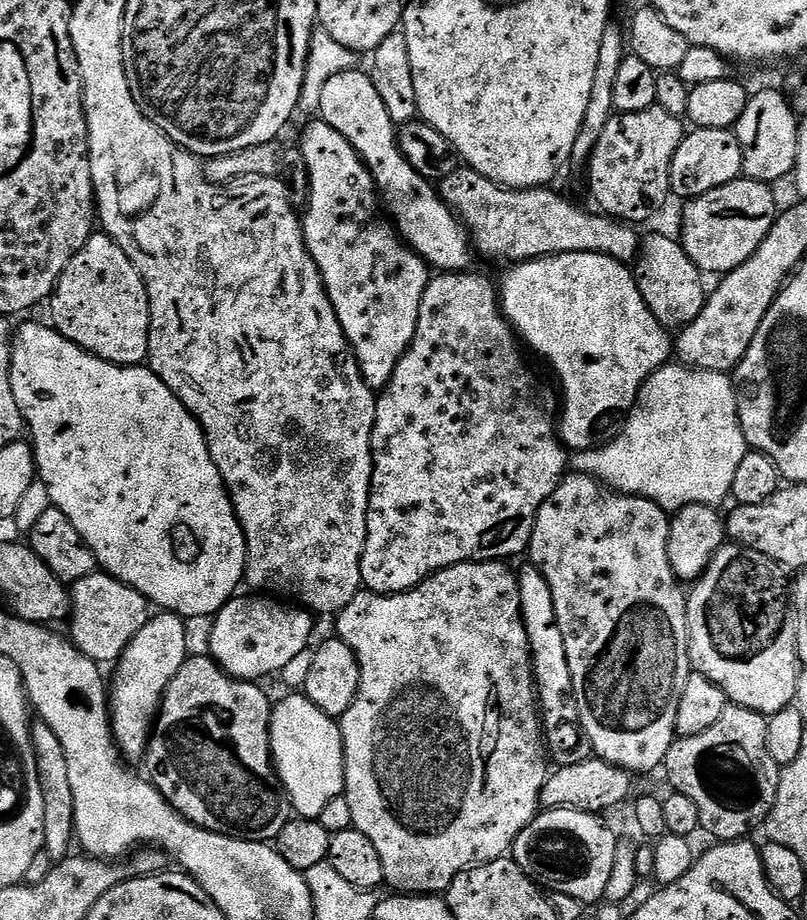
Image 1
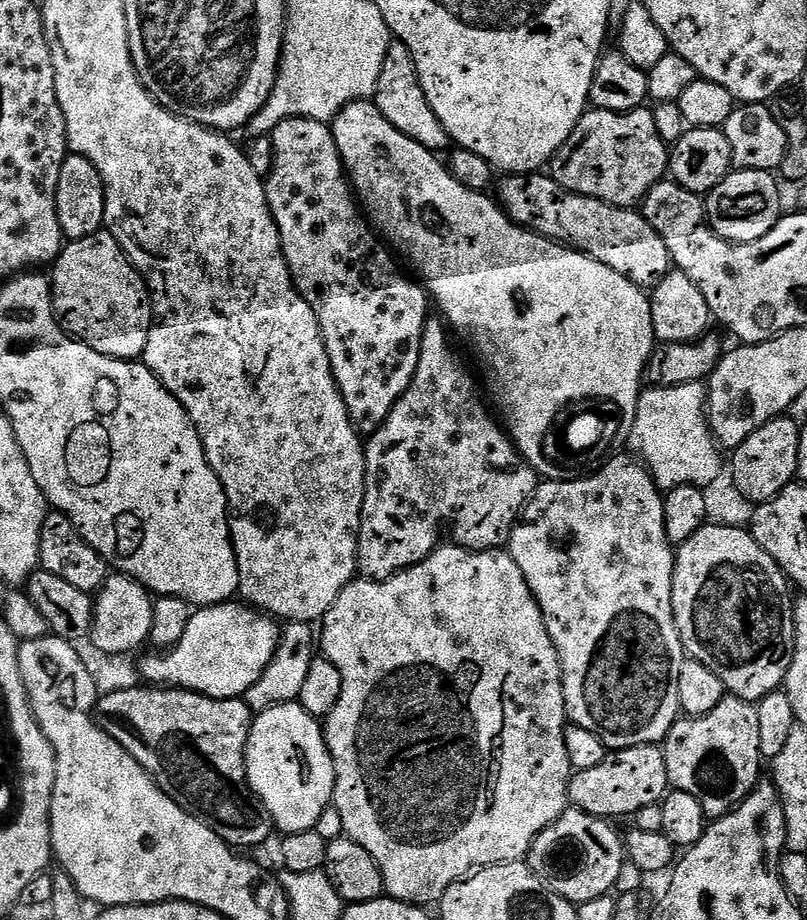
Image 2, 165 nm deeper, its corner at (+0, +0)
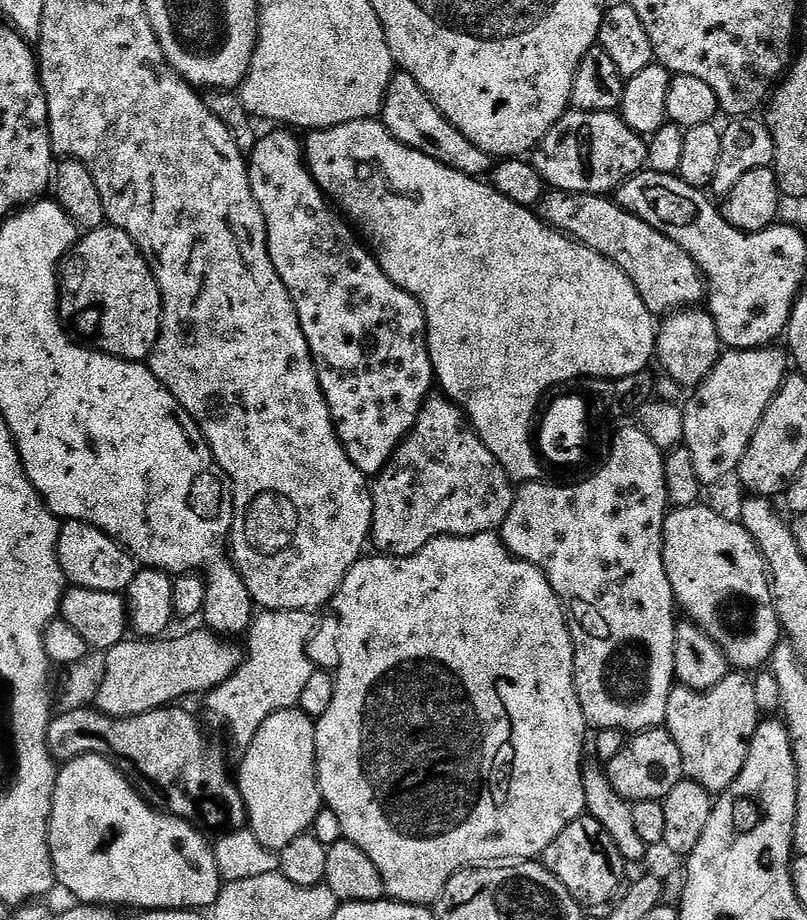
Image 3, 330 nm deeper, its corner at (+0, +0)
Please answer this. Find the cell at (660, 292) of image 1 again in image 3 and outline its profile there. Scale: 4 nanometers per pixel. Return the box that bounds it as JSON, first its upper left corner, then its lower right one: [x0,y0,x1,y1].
[655,306,722,390]

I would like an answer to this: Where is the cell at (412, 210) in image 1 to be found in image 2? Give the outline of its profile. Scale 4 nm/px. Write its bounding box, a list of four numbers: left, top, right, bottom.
[330,100,658,466]

